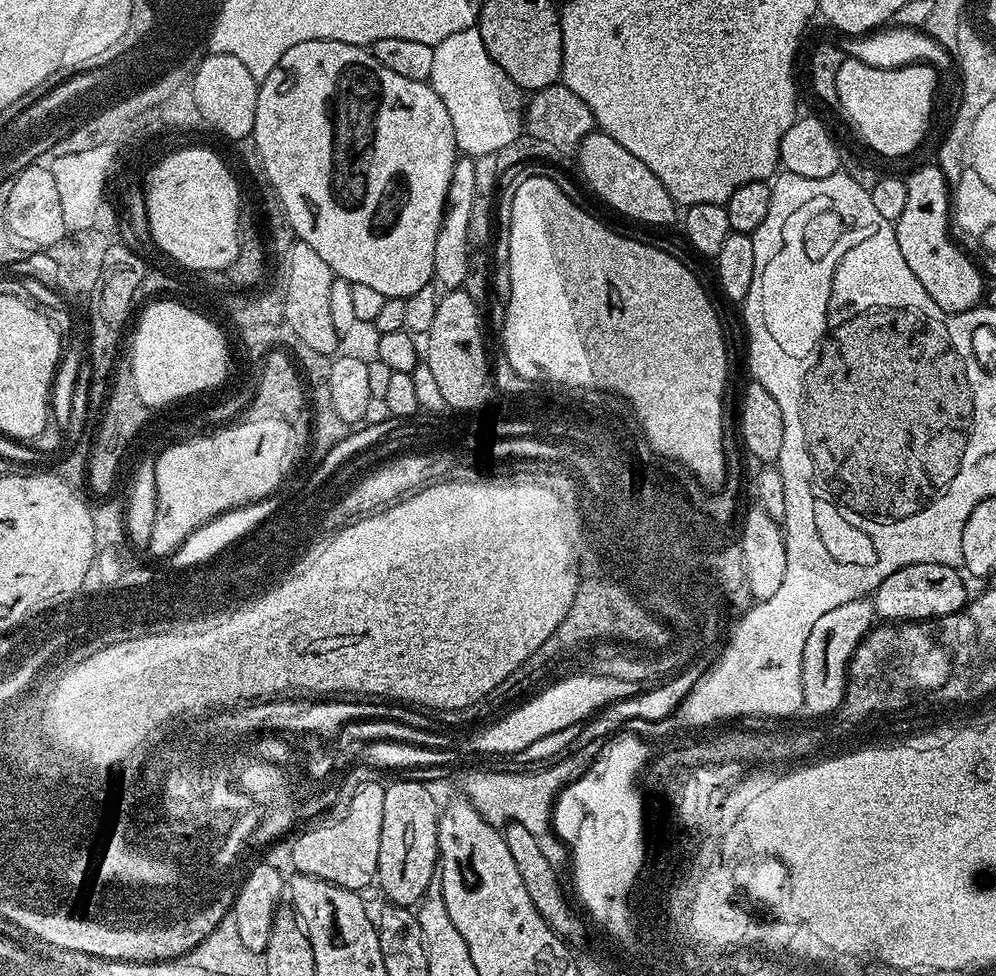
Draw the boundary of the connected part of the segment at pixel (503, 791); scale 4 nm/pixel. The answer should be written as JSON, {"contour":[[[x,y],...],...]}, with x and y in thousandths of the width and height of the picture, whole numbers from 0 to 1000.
{"contour":[[[582,762],[577,768],[563,774],[557,781],[543,786],[542,788],[546,787],[543,791],[532,791],[536,789],[518,789],[522,791],[478,791],[467,801],[467,813],[465,811],[465,815],[468,817],[470,823],[478,827],[480,834],[486,837],[487,840],[490,840],[491,843],[502,846],[507,842],[517,842],[526,846],[532,855],[546,859],[546,856],[552,852],[552,841],[559,816],[594,784],[599,769],[598,762]]]}

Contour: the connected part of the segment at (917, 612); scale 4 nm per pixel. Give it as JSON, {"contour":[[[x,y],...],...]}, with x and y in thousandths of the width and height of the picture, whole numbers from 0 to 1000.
{"contour":[[[915,578],[898,584],[898,588],[886,595],[874,612],[879,630],[888,637],[936,635],[939,631],[961,630],[971,620],[974,606],[968,599],[969,591],[960,585],[955,578]]]}

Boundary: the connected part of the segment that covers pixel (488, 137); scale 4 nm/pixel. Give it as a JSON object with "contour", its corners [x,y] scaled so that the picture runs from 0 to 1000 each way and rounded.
{"contour":[[[481,28],[460,31],[460,35],[452,35],[452,39],[444,39],[444,43],[436,47],[436,68],[432,71],[429,85],[434,87],[436,96],[440,96],[448,108],[452,125],[456,125],[458,151],[465,159],[475,162],[497,160],[506,150],[523,139],[527,130],[527,99],[522,99],[525,98],[524,92],[512,80],[512,76],[508,76],[508,72],[504,72],[504,68],[492,59],[492,51],[488,51],[488,45],[484,43]]]}

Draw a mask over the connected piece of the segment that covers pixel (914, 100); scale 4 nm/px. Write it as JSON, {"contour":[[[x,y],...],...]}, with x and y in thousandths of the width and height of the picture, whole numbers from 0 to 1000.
{"contour":[[[848,59],[845,64],[845,72],[841,72],[841,108],[842,114],[845,113],[851,118],[853,126],[859,130],[859,135],[881,156],[884,160],[908,160],[911,156],[916,156],[924,148],[924,142],[928,139],[928,134],[932,131],[932,122],[936,119],[936,101],[940,98],[940,74],[941,71],[934,66],[911,66],[909,70],[879,70],[864,61]]]}

